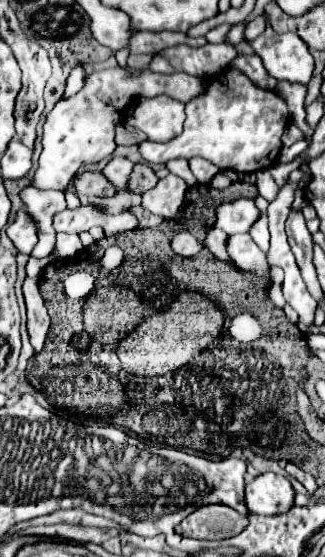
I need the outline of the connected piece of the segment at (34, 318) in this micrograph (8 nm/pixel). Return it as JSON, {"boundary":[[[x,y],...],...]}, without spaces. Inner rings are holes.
{"boundary":[[[36,270],[36,274],[32,272],[24,280],[24,298],[26,298],[26,310],[28,310],[28,334],[30,334],[30,342],[36,352],[42,350],[48,328],[50,328],[50,316],[46,312],[44,298],[38,290],[38,274],[40,272]]]}

